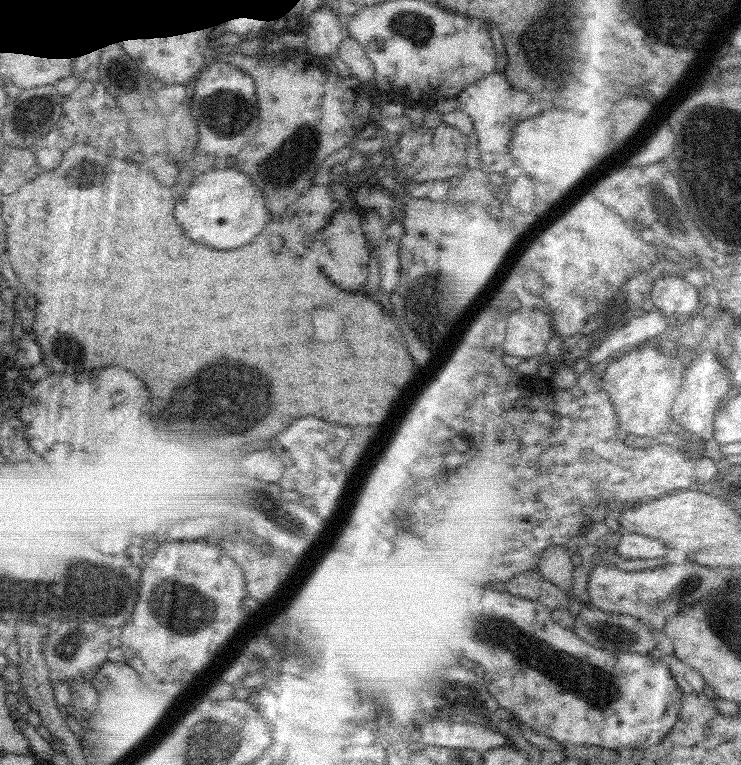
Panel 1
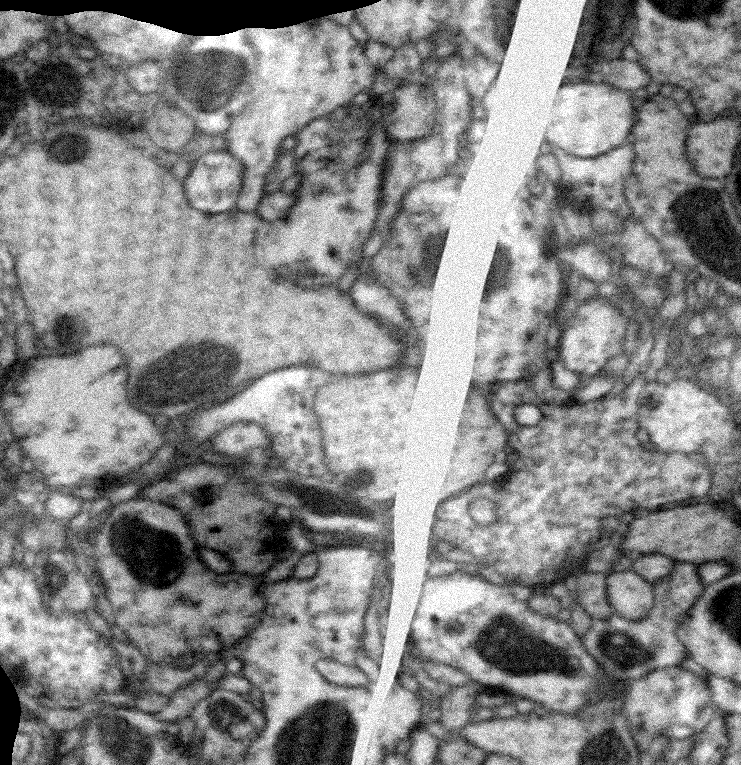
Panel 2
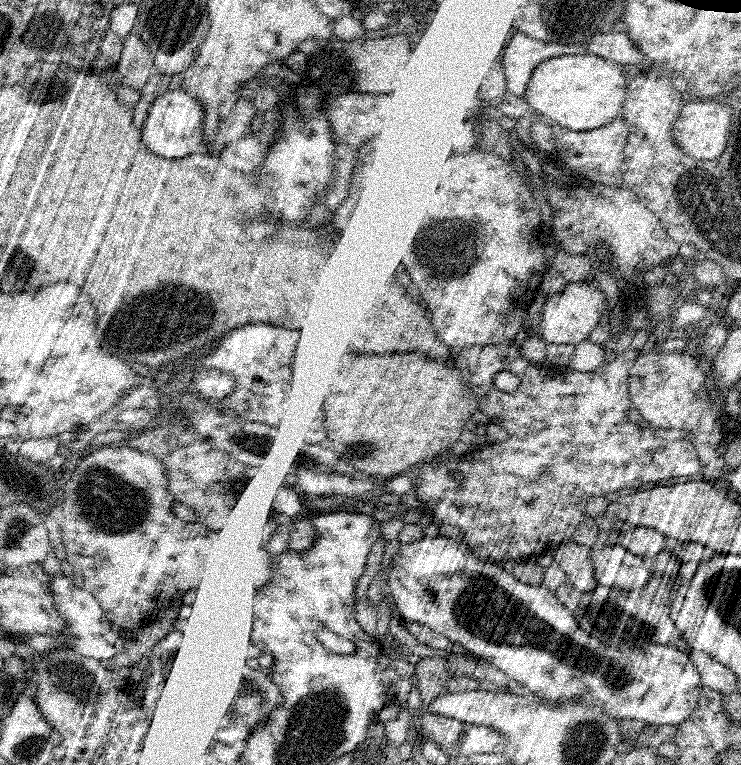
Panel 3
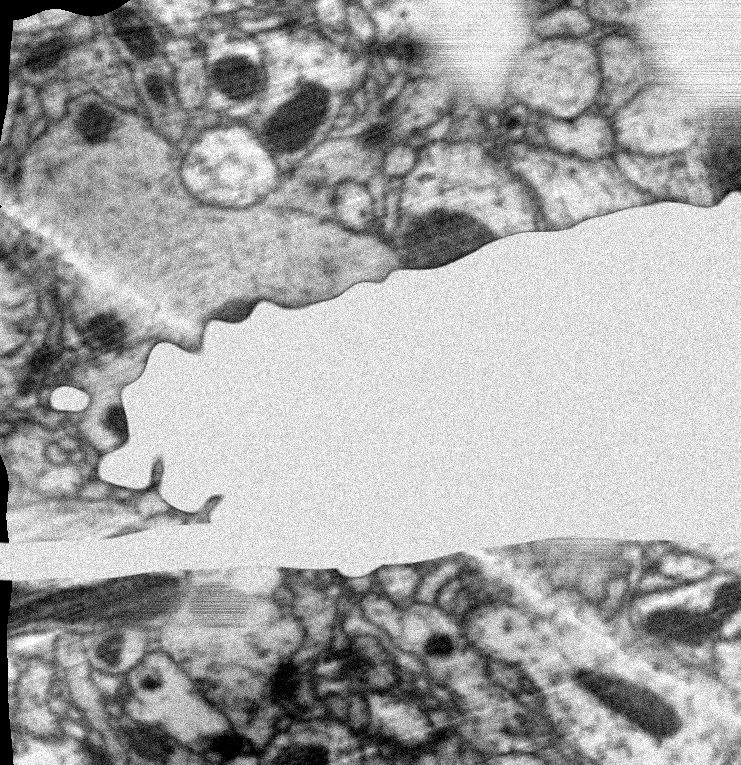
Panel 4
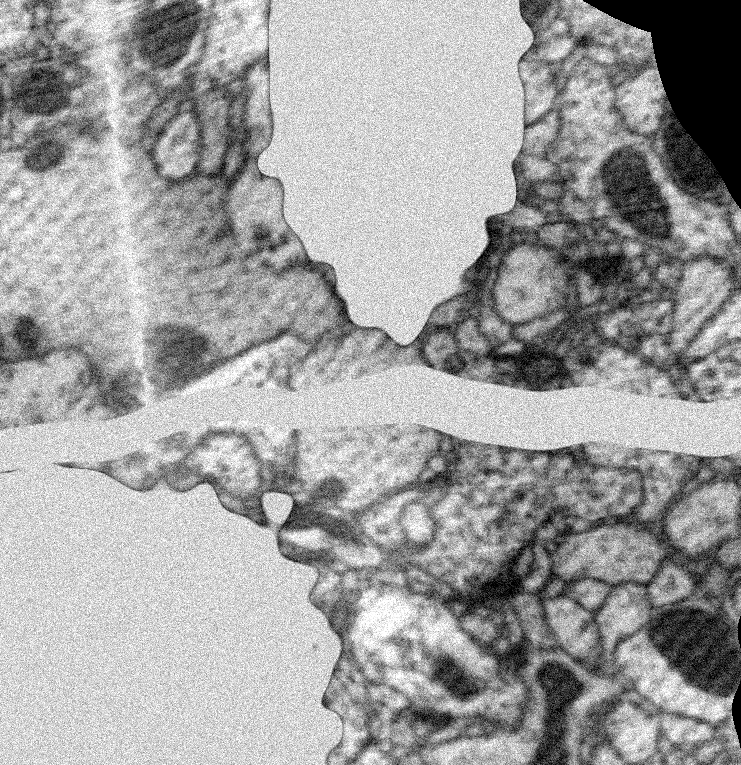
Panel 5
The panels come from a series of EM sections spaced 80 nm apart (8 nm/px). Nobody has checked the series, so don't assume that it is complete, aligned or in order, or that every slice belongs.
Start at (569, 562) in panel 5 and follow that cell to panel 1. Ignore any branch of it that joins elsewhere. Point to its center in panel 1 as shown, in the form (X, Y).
(708, 530)

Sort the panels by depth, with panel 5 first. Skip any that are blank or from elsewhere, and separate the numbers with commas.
5, 2, 3, 1, 4

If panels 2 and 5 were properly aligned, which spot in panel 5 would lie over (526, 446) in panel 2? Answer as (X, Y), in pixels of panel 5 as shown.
(458, 453)

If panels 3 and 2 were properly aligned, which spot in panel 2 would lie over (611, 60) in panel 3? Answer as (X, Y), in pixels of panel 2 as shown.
(614, 84)

